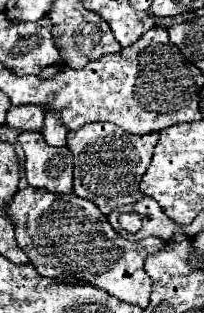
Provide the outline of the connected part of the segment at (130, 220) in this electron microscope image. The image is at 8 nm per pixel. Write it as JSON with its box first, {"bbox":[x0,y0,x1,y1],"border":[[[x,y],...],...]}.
{"bbox":[119,213,142,233],"border":[[[123,213],[123,215],[119,217],[119,223],[121,223],[121,227],[125,227],[129,233],[139,231],[142,227],[142,219],[137,213]]]}

